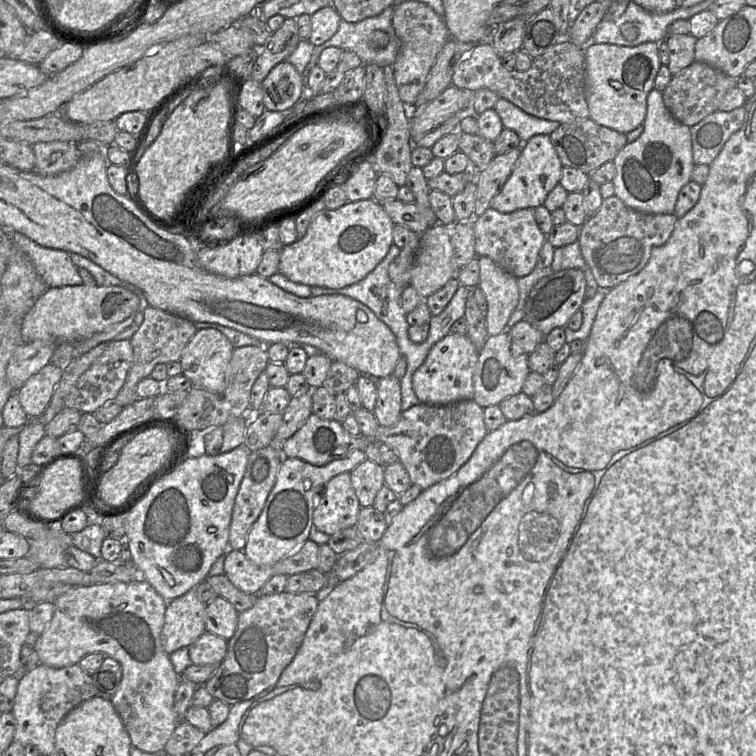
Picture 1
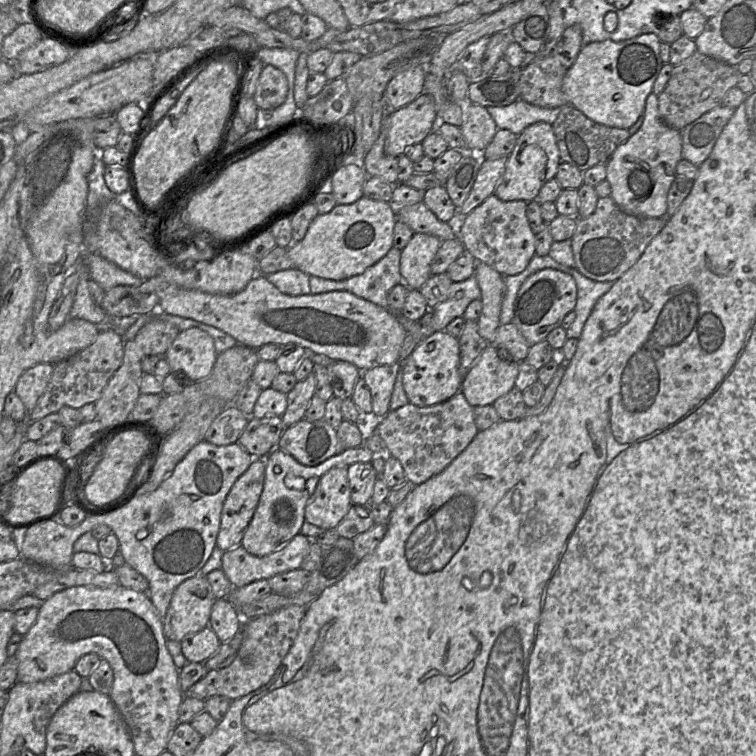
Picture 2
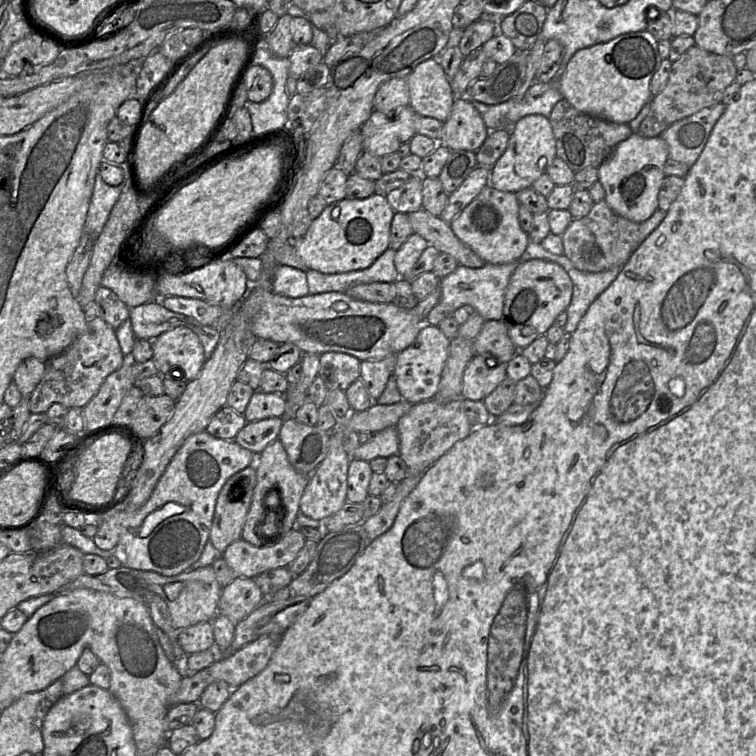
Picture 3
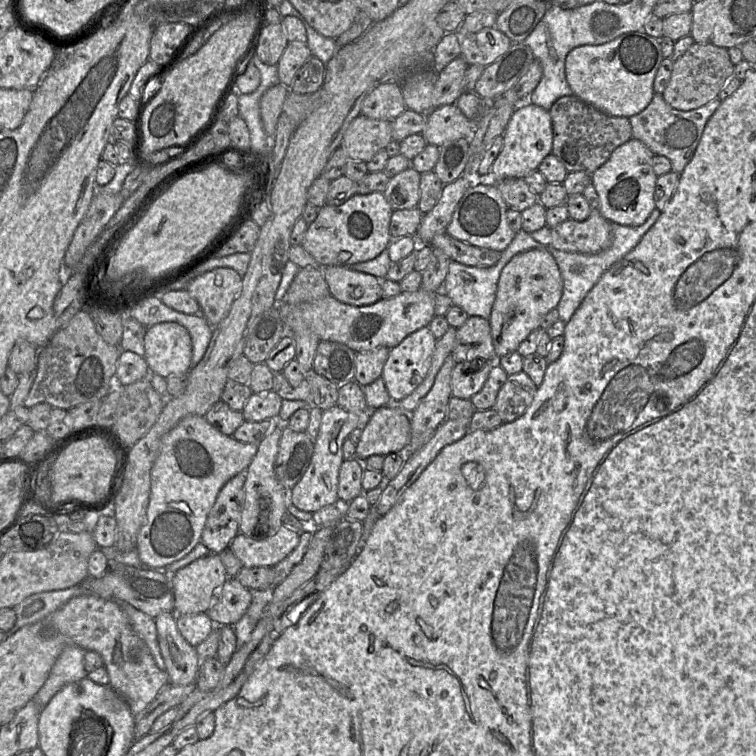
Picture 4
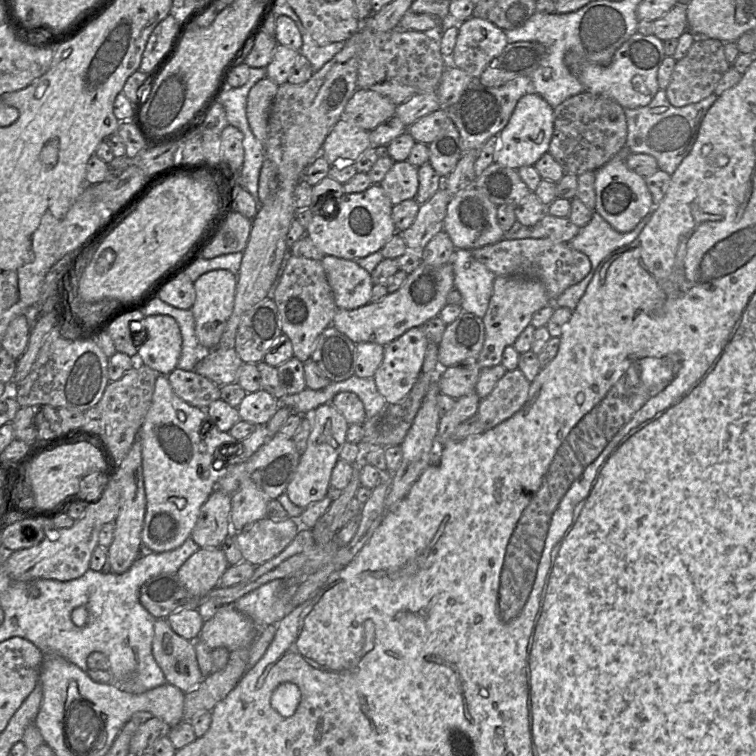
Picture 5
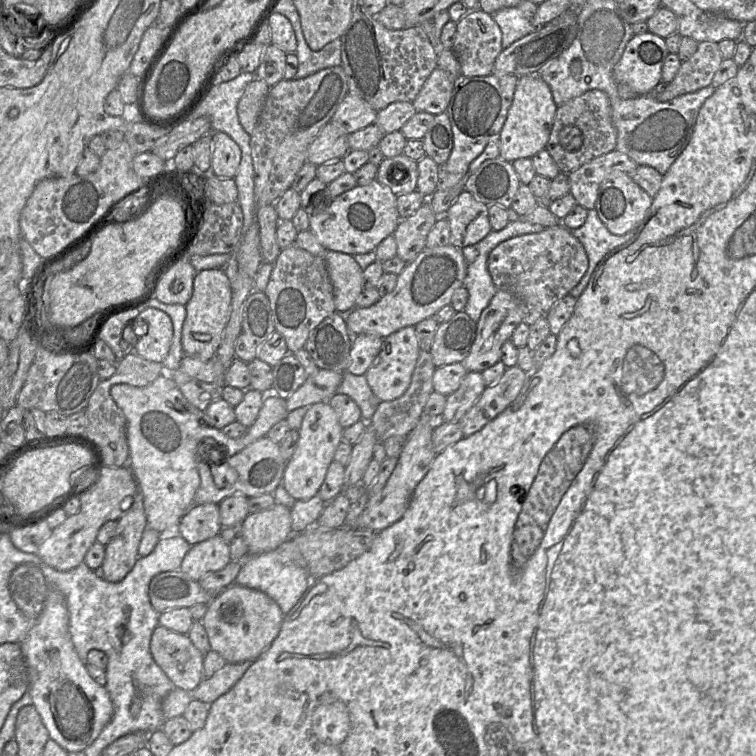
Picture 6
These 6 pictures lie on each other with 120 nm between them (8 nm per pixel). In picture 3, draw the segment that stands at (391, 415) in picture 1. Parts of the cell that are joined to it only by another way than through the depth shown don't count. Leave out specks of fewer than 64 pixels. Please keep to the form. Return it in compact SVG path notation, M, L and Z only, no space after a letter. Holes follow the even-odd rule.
M396 355L379 360L365 360L360 363L360 377L370 398L376 401L384 391L396 365Z

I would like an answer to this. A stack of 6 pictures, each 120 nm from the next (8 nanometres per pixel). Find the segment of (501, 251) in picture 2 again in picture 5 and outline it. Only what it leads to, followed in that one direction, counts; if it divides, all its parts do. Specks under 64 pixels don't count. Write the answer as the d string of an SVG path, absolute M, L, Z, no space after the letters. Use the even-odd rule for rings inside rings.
M475 185L459 191L449 202L444 218L444 231L449 235L456 249L472 250L499 242L505 232L497 220L497 205Z

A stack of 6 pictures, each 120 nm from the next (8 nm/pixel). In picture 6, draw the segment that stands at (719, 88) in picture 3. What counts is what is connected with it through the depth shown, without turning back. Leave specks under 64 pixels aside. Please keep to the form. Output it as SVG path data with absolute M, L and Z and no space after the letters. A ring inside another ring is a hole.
M699 42L696 52L681 63L674 79L665 84L661 92L655 92L654 98L665 102L711 85L722 61L718 43Z

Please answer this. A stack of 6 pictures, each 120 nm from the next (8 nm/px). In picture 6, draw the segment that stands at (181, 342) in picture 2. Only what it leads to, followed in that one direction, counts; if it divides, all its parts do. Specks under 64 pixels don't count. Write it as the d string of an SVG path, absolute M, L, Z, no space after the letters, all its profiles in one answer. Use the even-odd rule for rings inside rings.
M149 307L139 313L137 321L146 324L147 331L142 336L137 336L129 330L134 352L146 360L162 363L173 338L171 318L167 313Z

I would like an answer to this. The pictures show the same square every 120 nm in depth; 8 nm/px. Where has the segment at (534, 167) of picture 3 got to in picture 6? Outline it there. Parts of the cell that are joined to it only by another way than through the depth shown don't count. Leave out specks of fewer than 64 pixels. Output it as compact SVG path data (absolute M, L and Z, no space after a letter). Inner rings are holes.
M538 74L519 77L512 105L499 134L499 157L512 163L519 158L532 158L543 150L550 137L557 107L549 85Z

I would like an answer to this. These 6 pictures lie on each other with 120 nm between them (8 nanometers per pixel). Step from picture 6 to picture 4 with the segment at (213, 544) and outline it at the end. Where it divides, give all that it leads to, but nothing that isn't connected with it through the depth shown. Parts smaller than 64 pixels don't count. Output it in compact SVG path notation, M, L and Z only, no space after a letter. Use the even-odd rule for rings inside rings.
M218 554L198 558L171 575L174 612L177 615L206 613L228 579Z

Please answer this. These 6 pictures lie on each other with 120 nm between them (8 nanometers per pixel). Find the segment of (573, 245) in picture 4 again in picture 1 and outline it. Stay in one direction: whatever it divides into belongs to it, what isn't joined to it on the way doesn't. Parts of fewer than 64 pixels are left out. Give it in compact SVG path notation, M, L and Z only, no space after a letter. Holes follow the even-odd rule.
M615 194L603 199L598 211L588 216L579 229L581 253L598 287L610 290L640 272L647 264L652 249L670 238L678 218L674 214L652 214L632 209Z

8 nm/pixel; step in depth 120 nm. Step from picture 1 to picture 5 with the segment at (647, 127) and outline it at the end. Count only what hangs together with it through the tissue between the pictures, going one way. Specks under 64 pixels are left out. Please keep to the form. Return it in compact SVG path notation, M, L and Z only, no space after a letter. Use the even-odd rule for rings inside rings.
M624 147L595 171L596 206L594 211L621 233L632 231L648 213L653 211L652 195L645 178L630 170L626 165L625 159L629 153L632 152Z

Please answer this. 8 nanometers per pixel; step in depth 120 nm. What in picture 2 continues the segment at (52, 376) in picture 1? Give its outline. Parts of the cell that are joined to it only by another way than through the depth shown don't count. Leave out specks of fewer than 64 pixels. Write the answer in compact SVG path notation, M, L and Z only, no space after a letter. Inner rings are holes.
M40 363L26 370L18 379L14 392L31 412L44 393L54 369L53 364Z

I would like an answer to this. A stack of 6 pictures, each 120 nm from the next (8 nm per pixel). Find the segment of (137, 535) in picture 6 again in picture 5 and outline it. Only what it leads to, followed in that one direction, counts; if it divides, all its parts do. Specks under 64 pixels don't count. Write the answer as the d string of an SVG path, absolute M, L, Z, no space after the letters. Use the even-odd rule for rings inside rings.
M139 439L133 443L128 455L122 461L114 479L119 481L120 510L115 519L113 541L107 549L107 558L110 571L114 574L122 574L127 571L141 551L141 534L146 513L146 495L142 471L142 446Z

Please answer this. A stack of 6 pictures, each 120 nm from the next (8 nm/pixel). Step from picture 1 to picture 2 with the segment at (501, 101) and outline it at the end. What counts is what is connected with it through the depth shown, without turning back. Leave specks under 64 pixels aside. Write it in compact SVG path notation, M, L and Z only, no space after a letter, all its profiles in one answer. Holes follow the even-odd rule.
M518 98L507 106L485 107L499 129L507 129L520 135L529 125L536 122L553 124L560 108L544 108Z

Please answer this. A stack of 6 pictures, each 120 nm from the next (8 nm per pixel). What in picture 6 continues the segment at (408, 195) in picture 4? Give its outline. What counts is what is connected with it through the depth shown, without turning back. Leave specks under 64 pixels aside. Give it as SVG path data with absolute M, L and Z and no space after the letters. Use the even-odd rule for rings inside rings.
M404 153L395 157L384 158L378 165L376 179L389 187L396 196L417 190L417 161Z

